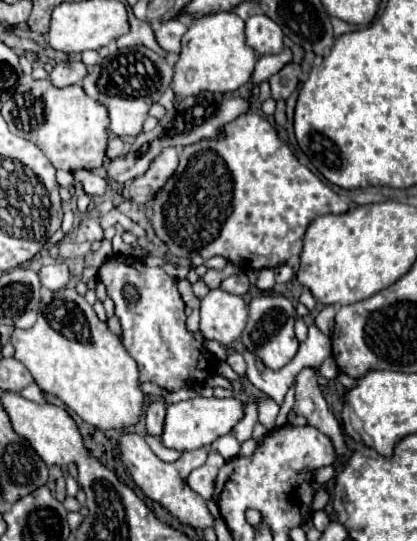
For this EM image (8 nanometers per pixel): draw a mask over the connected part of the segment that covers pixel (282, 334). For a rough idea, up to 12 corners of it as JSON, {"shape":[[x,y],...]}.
{"shape":[[280,294],[250,302],[246,350],[272,370],[298,352],[294,306]]}

